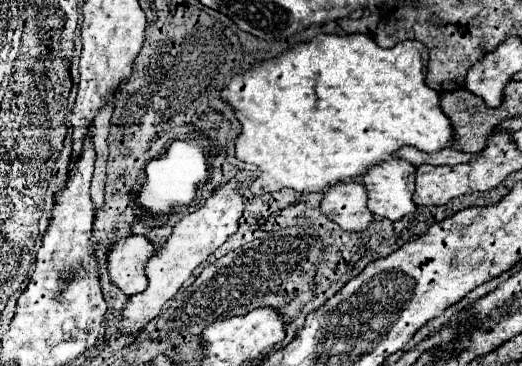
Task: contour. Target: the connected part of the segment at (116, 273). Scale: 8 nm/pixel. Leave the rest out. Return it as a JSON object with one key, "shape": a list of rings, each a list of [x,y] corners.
{"shape":[[[128,236],[112,244],[108,258],[108,276],[114,286],[118,286],[126,296],[134,296],[146,290],[144,266],[156,248],[144,236]]]}

